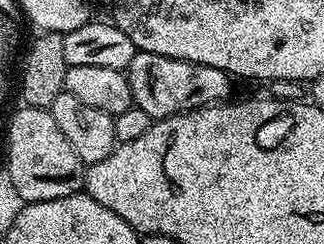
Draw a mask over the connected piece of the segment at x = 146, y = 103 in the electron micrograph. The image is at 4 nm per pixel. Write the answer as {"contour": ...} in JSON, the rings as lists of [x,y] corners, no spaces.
{"contour":[[[136,50],[133,61],[126,69],[127,80],[135,98],[134,106],[145,109],[151,120],[167,119],[171,115],[180,115],[182,111],[192,111],[198,107],[207,107],[211,103],[221,103],[228,98],[231,91],[232,76],[221,69],[213,69],[213,65],[190,63],[184,59],[170,59],[157,53]]]}

